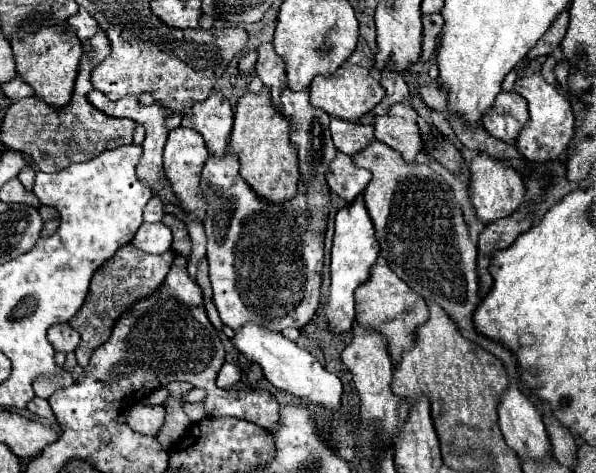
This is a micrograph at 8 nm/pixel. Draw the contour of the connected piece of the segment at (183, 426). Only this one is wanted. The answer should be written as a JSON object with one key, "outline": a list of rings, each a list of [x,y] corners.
{"outline":[[[173,381],[169,385],[165,385],[169,389],[169,399],[163,403],[165,407],[165,423],[161,427],[161,431],[155,435],[157,441],[163,445],[165,451],[171,451],[175,443],[181,441],[181,437],[187,433],[187,429],[191,427],[191,419],[185,415],[183,411],[183,395],[189,391],[189,383],[179,383]]]}

